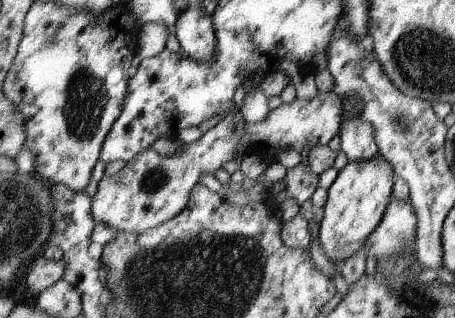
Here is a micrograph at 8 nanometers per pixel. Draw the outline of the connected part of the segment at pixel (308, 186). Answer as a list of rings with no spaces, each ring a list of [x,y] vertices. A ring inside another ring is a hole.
[[[301,162],[296,167],[287,169],[283,182],[288,197],[296,199],[299,205],[304,202],[309,203],[312,194],[318,187],[318,177],[319,175],[316,175],[306,165],[302,165]]]

